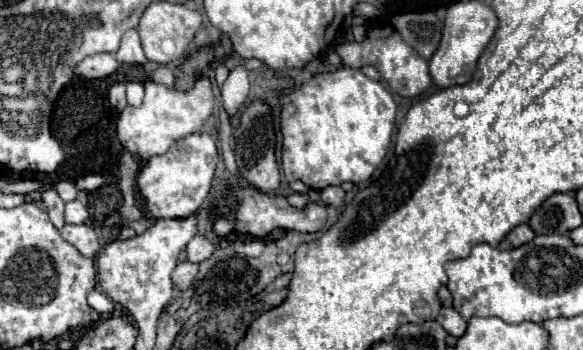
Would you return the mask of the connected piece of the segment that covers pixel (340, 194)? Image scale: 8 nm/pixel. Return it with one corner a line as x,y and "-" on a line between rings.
328,186
320,194
322,194
324,204
328,204
328,206
336,208
338,212
342,212
342,208
344,208
344,190
340,186

